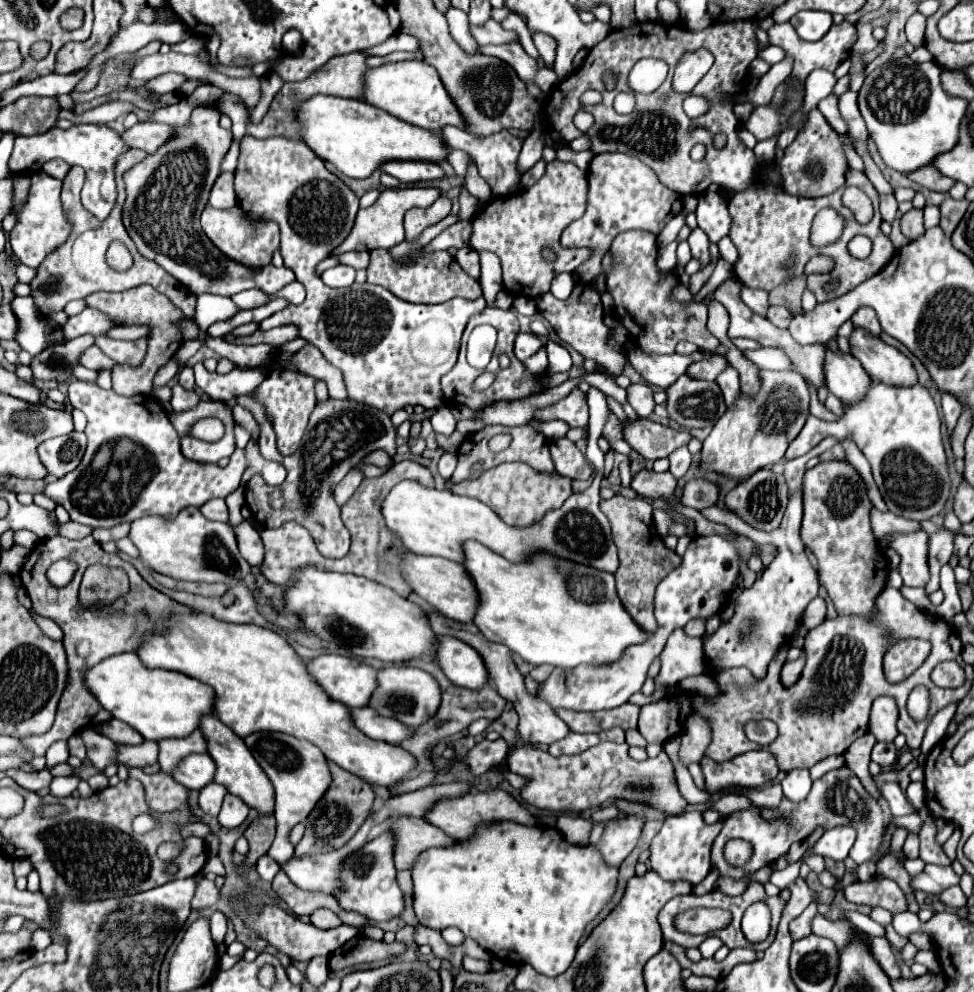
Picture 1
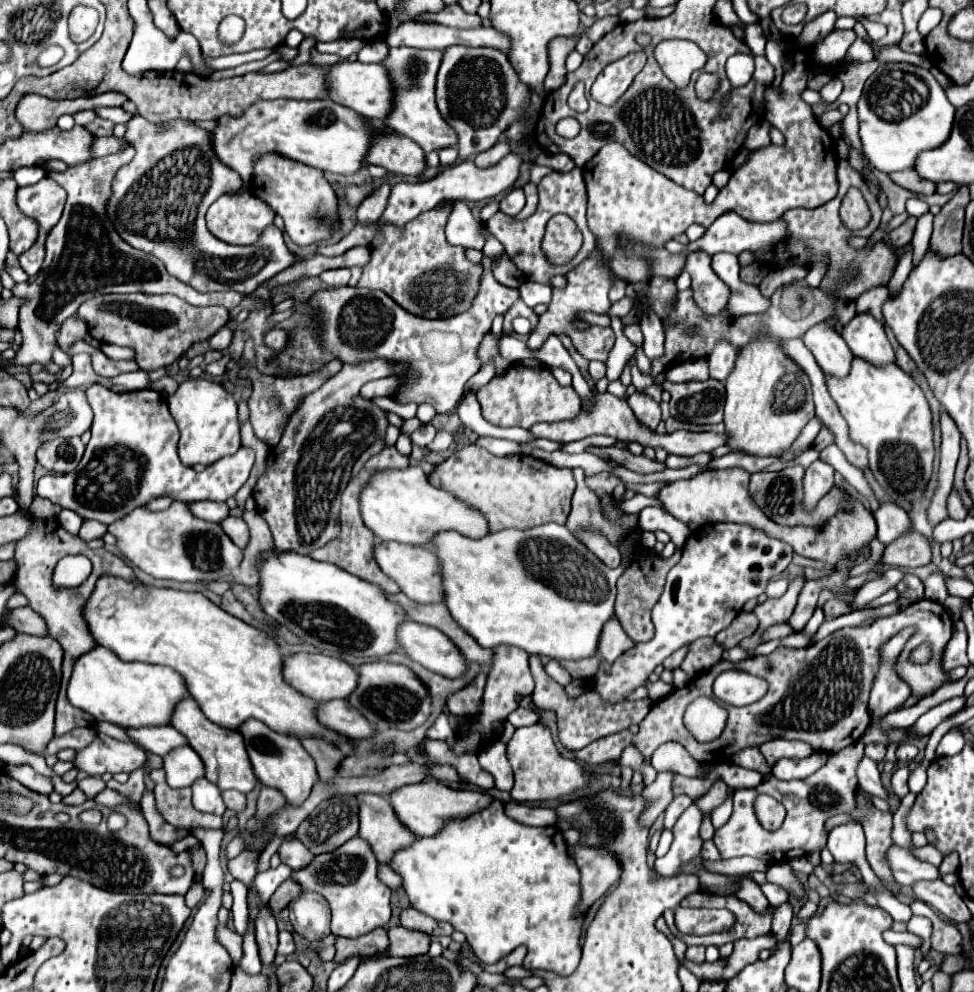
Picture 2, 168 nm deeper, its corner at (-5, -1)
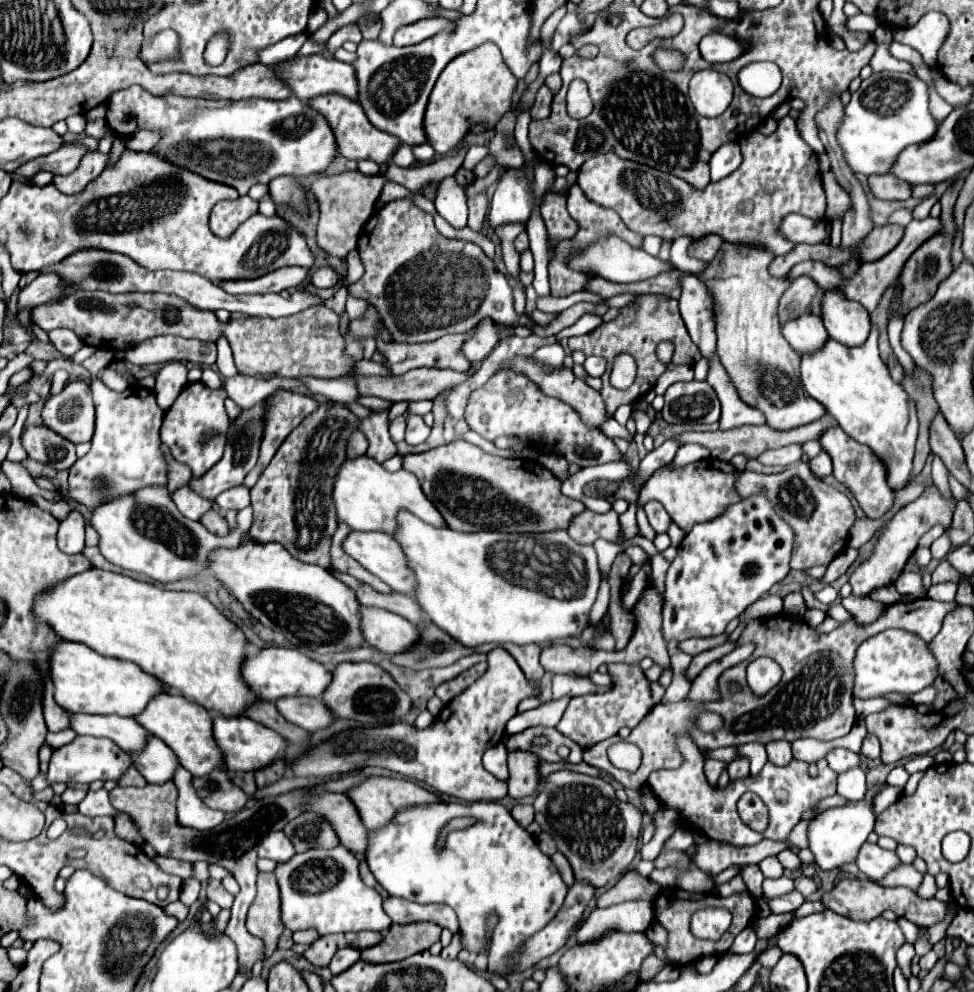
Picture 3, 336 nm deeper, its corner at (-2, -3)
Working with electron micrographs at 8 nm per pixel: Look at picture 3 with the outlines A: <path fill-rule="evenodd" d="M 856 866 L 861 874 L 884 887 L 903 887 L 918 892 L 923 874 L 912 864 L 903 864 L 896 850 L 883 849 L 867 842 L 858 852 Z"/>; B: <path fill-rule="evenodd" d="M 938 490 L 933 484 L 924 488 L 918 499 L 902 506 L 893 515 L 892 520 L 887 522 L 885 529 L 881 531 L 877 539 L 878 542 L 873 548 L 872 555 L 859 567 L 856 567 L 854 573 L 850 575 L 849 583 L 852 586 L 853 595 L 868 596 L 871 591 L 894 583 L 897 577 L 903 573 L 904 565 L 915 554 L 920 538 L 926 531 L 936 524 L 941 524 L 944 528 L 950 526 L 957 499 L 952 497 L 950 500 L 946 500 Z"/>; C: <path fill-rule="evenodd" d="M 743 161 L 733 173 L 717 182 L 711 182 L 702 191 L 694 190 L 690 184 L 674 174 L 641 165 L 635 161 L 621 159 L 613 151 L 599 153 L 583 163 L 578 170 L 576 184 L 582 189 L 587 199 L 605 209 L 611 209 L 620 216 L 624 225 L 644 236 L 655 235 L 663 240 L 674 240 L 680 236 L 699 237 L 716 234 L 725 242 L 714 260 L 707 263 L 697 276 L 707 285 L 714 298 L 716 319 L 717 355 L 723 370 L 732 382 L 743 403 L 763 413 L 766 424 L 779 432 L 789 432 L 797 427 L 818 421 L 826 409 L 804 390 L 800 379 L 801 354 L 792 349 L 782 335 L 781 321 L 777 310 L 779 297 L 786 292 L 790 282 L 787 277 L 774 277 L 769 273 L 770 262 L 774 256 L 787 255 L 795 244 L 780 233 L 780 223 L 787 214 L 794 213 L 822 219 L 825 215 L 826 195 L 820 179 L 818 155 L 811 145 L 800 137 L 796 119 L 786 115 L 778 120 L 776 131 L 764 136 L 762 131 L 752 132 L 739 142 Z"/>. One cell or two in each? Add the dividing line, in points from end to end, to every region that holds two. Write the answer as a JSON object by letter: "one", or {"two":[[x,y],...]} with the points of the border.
{"A":{"two":[[903,864],[900,864],[877,882]]},"B":"one","C":{"two":[[725,242],[762,247],[775,255]]}}

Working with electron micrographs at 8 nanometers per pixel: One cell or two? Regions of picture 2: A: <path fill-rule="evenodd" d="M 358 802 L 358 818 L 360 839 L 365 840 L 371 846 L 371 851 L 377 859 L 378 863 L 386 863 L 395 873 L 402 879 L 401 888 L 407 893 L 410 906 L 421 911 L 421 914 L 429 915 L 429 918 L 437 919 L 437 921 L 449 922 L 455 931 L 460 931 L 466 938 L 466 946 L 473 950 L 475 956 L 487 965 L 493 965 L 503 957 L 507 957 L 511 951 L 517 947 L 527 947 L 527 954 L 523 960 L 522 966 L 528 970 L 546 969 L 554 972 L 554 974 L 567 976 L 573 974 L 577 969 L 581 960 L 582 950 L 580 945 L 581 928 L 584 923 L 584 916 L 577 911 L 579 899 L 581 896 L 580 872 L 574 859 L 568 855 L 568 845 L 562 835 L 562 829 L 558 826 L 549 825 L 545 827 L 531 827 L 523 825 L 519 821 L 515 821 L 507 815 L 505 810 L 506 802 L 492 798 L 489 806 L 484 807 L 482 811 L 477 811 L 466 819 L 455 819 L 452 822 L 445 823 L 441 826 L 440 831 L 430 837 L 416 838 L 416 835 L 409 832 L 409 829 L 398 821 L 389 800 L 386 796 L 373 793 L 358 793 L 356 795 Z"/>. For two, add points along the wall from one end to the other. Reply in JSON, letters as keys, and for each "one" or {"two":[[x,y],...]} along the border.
{"A":{"two":[[416,838],[402,846],[388,860],[388,864]]}}

